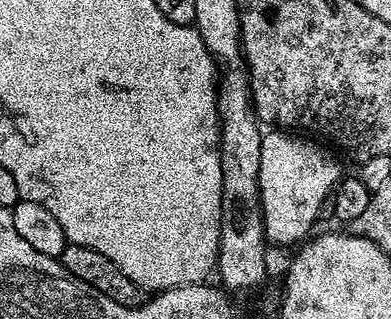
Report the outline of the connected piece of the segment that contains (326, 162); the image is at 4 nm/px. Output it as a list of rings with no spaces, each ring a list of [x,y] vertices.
[[[270,129],[262,136],[262,148],[260,149],[260,177],[258,188],[260,189],[260,201],[262,202],[262,220],[266,230],[266,238],[271,244],[279,243],[286,247],[289,243],[298,245],[303,242],[315,230],[314,225],[319,222],[317,214],[323,198],[333,192],[339,182],[338,163],[325,151],[325,146],[317,147],[309,138],[297,139],[297,134],[287,133],[282,129]]]

